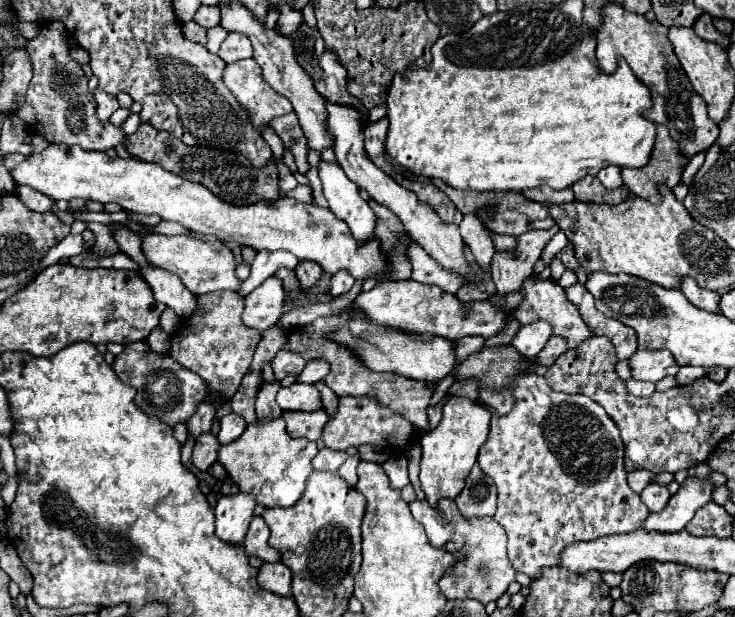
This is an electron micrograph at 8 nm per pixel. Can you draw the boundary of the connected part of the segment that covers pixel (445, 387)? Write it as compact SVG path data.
M446 375L442 381L439 381L432 395L430 406L437 405L441 401L442 397L448 393L449 388L452 387L452 383L454 383L454 381L456 381L456 379L454 379L452 375L450 375L450 377Z

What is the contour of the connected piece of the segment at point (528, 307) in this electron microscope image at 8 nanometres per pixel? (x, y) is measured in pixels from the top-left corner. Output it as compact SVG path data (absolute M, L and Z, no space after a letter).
M530 275L522 287L520 287L522 303L512 311L512 315L522 323L532 323L536 319L544 319L548 323L552 323L554 327L554 335L560 335L568 341L568 349L574 349L578 343L582 343L584 339L592 337L592 331L588 331L588 325L580 319L580 313L576 311L576 307L570 303L570 299L566 297L564 289L560 287L560 283L552 281L552 279L538 279L536 275Z

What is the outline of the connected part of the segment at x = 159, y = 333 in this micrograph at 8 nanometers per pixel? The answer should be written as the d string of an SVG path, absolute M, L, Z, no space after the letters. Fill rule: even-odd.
M156 327L150 335L148 335L148 345L152 351L156 353L166 353L170 347L170 335L166 331L162 331L162 327Z

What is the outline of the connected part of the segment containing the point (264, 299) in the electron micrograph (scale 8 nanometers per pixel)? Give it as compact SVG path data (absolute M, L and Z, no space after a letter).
M268 277L260 287L256 287L252 293L248 293L246 309L242 313L242 321L248 327L254 327L258 331L264 331L278 323L282 317L282 305L284 305L284 287L282 281L276 277Z

